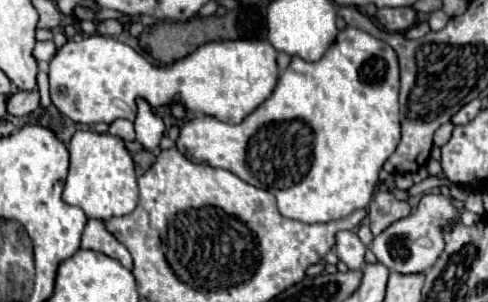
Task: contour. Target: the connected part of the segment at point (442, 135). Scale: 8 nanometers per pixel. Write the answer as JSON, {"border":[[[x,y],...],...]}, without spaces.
{"border":[[[450,122],[442,124],[442,126],[436,130],[436,134],[434,134],[434,144],[442,148],[442,146],[444,146],[444,144],[450,140],[450,136],[452,136],[452,130],[454,130],[454,126],[452,126]]]}

